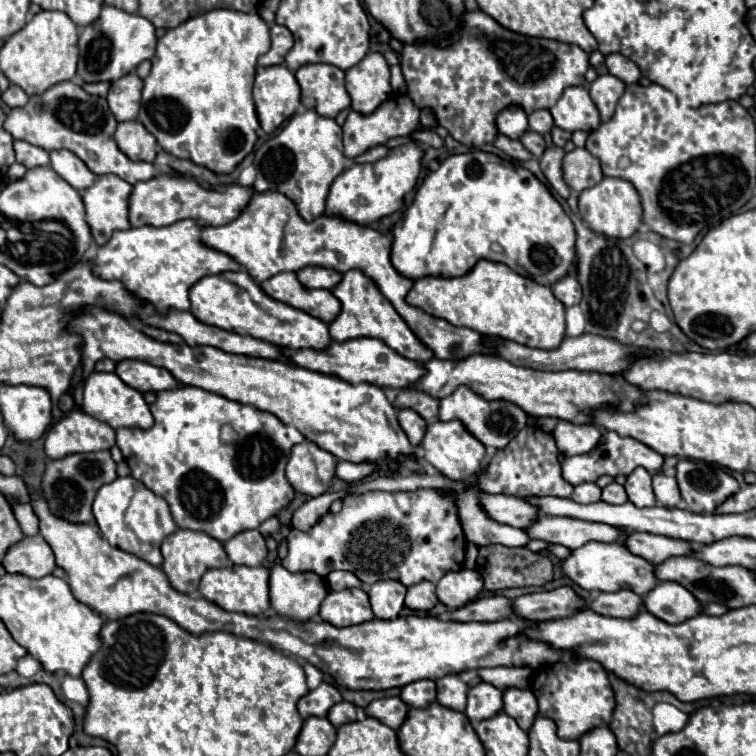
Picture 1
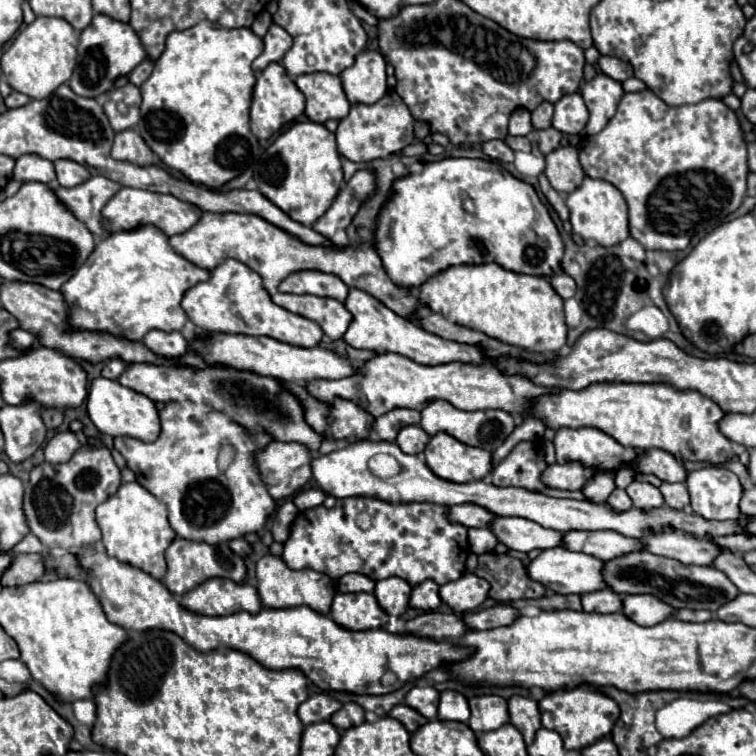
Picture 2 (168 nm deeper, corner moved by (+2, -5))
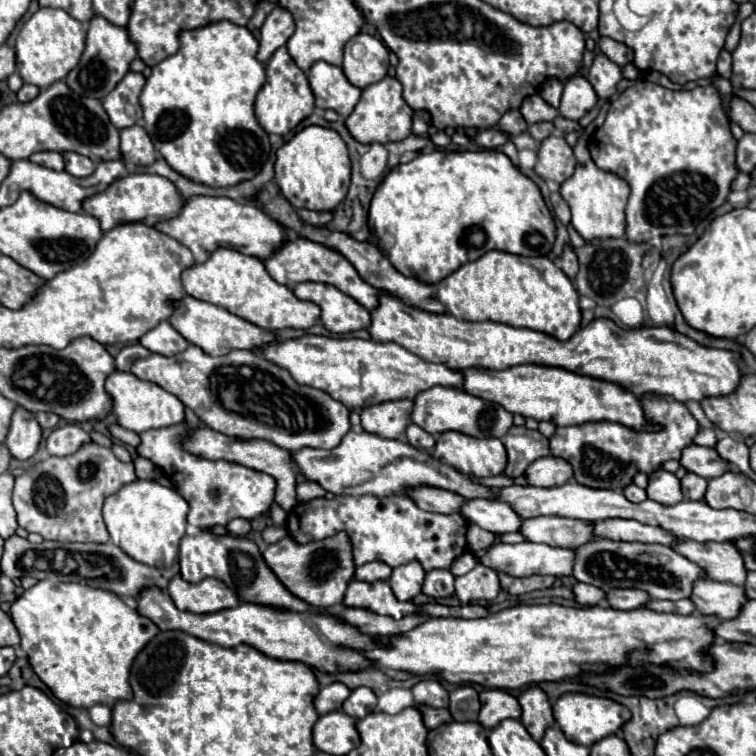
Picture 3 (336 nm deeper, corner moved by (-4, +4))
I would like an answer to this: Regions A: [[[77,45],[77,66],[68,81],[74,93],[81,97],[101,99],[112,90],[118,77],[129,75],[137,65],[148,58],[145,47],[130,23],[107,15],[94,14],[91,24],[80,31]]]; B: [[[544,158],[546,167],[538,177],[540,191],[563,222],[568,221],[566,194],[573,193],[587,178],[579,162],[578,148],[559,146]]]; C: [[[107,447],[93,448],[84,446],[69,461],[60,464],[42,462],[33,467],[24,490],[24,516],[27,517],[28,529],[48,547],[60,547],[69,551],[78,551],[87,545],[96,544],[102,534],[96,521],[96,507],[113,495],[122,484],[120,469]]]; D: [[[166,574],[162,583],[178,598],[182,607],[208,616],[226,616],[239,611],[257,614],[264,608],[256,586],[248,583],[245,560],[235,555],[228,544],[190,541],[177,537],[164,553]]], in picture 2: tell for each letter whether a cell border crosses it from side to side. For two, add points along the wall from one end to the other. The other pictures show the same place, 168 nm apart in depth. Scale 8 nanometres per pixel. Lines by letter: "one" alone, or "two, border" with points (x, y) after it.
A: one
B: two, border (544, 171), (544, 175), (550, 185), (565, 194)
C: one
D: two, border (246, 581), (236, 582), (230, 578), (212, 576), (203, 580), (178, 598)

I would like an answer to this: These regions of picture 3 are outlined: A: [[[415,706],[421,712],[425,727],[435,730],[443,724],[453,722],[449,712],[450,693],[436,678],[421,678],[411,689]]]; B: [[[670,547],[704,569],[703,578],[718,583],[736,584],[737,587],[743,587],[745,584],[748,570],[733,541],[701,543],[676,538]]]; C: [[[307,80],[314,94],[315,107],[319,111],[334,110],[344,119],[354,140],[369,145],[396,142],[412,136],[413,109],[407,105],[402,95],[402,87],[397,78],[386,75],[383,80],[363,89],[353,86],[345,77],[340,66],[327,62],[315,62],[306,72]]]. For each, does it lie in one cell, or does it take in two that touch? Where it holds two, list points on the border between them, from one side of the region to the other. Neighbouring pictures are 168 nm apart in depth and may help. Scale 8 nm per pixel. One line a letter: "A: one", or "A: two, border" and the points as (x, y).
A: two, border (417, 706), (429, 705), (431, 707), (445, 707), (447, 709)
B: one
C: two, border (362, 89), (357, 103), (345, 119)

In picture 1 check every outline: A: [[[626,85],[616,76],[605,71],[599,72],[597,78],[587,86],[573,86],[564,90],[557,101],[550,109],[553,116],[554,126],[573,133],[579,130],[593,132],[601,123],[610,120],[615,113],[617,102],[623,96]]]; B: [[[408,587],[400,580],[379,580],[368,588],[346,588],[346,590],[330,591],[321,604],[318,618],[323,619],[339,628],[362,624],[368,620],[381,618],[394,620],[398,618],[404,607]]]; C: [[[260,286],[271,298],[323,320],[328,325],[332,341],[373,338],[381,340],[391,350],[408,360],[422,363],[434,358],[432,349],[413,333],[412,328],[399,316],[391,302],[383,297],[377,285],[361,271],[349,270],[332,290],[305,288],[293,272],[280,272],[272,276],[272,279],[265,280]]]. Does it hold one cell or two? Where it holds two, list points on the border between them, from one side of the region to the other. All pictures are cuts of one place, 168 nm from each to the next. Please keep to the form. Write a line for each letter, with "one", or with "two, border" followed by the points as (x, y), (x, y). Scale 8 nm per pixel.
A: two, border (587, 86), (590, 99), (596, 107), (599, 119), (602, 122)
B: two, border (367, 588), (370, 608), (376, 616)
C: two, border (332, 290), (332, 294), (340, 303), (340, 310), (328, 325)

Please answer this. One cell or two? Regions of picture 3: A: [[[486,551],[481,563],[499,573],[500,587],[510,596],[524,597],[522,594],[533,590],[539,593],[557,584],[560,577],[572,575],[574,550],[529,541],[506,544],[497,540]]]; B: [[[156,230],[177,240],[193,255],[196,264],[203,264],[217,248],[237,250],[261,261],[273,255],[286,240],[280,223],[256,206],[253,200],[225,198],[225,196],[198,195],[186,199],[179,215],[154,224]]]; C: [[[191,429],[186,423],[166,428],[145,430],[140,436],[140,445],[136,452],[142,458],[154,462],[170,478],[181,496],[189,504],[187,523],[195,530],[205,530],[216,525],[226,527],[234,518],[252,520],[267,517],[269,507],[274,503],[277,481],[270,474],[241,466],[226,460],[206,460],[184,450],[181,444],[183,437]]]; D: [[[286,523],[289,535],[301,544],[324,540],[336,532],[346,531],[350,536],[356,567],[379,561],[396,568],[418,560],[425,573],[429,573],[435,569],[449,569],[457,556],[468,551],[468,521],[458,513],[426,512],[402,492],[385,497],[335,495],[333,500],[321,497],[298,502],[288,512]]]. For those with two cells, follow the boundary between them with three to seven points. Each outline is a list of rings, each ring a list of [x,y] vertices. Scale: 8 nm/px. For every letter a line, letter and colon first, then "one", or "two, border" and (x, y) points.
A: two, border (499, 573), (516, 577), (536, 573), (549, 574), (558, 579)
B: one
C: one
D: one

